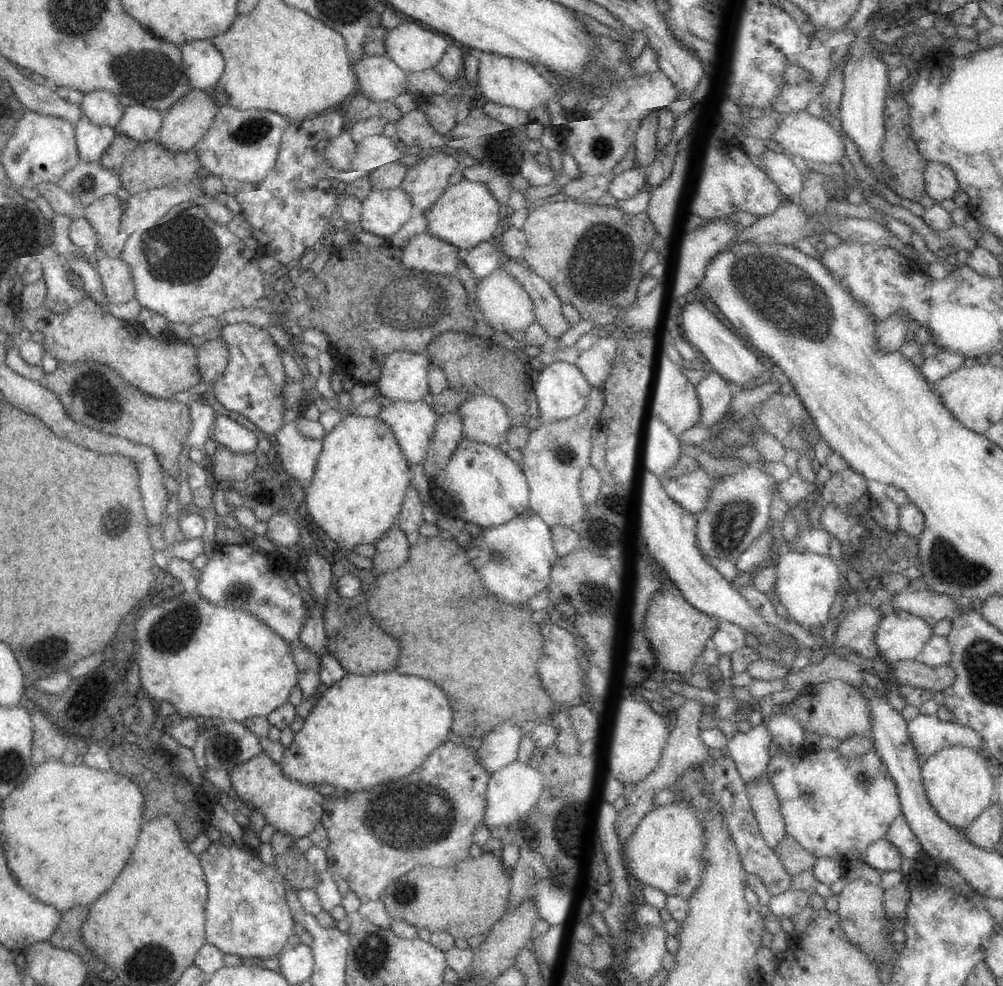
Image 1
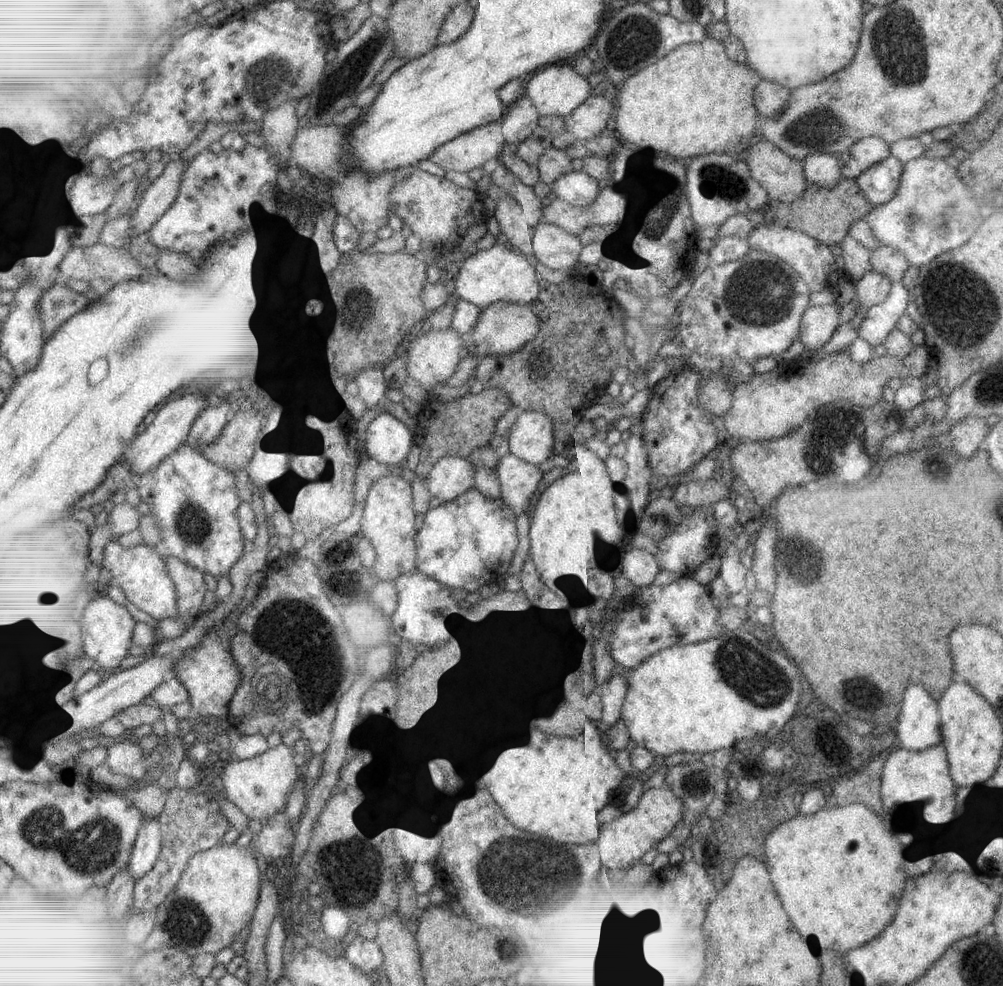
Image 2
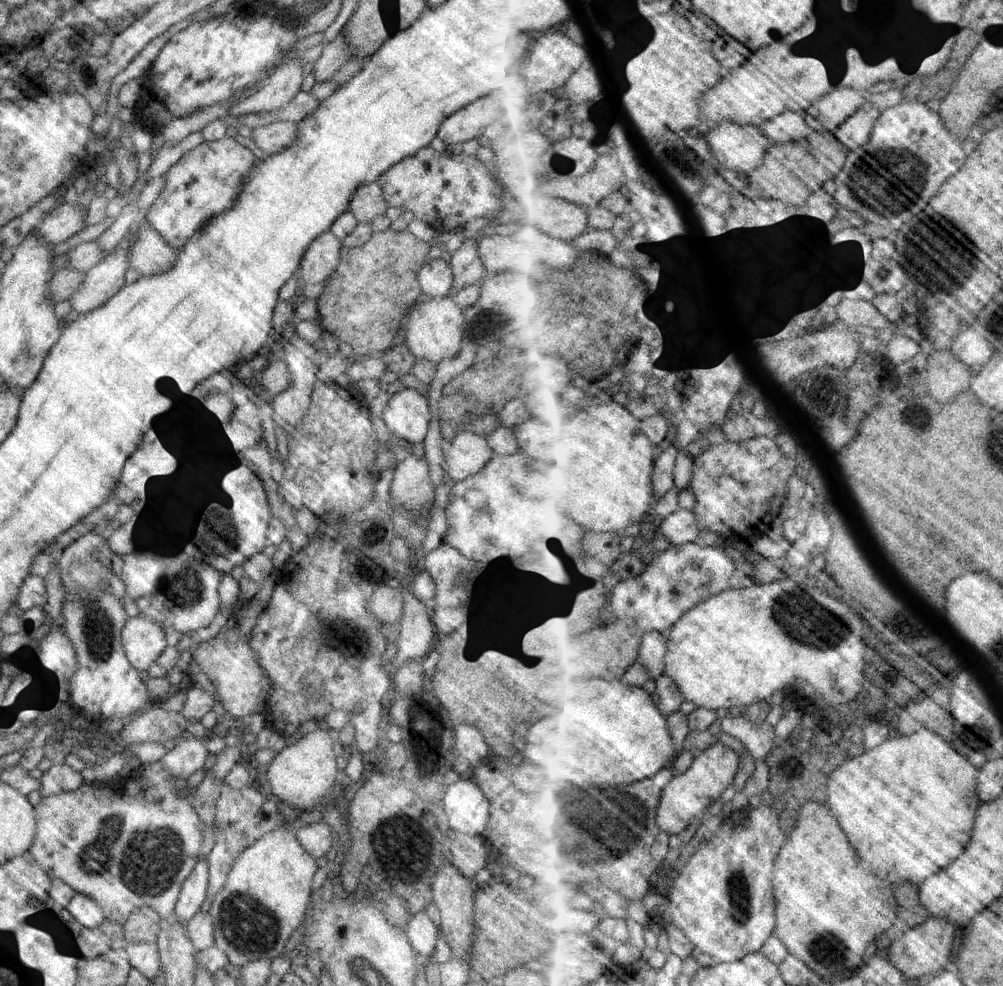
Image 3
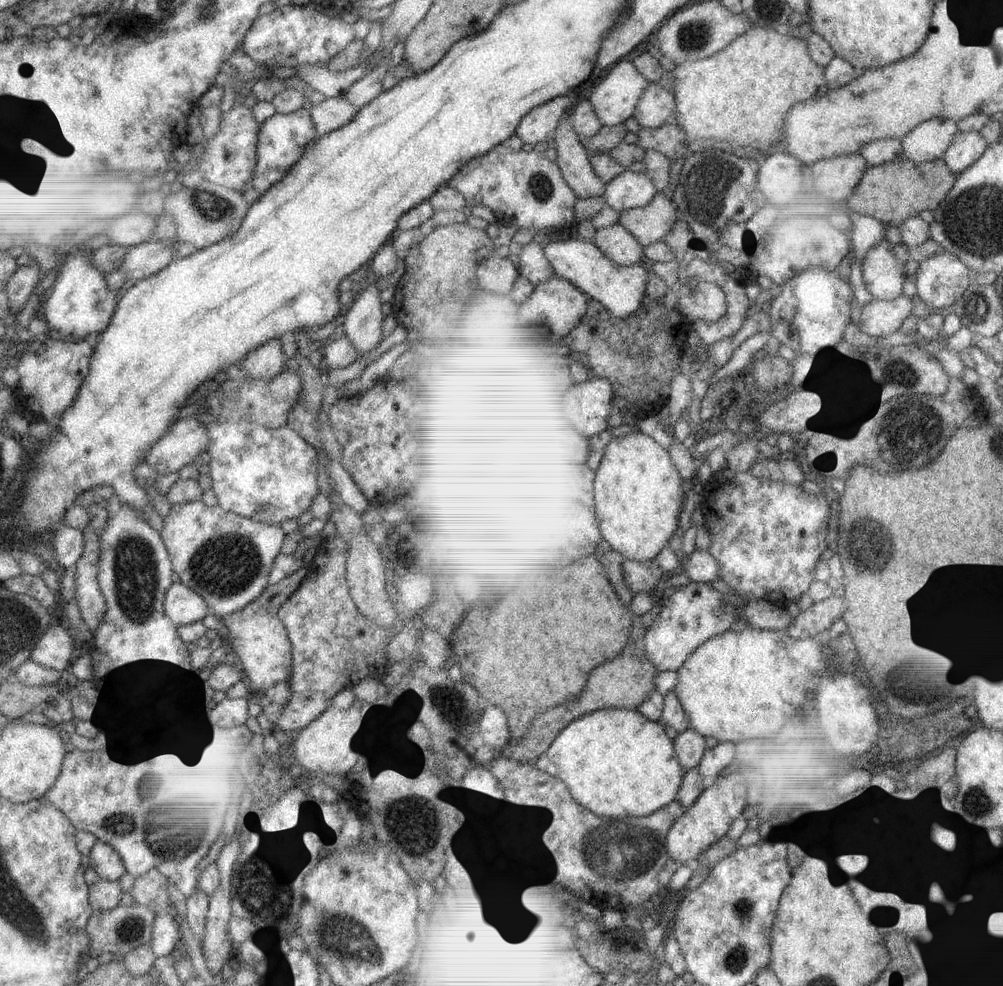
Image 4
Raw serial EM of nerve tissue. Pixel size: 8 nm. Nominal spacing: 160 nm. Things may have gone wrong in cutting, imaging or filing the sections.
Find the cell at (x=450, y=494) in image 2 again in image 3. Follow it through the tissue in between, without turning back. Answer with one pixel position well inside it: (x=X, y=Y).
(x=467, y=454)

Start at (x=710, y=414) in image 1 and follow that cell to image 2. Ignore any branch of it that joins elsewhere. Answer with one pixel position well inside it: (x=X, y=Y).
(x=205, y=429)

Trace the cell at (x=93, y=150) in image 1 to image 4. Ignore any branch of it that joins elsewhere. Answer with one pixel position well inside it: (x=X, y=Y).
(x=966, y=147)

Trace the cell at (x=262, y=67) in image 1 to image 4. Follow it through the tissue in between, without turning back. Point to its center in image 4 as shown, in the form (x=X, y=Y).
(x=740, y=95)

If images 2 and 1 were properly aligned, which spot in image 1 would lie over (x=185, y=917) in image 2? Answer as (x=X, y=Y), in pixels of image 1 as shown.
(x=712, y=866)

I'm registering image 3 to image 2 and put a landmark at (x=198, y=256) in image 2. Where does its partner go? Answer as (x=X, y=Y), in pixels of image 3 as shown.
(x=201, y=260)

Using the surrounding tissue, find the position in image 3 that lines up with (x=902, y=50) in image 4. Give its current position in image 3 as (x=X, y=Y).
(x=788, y=15)

